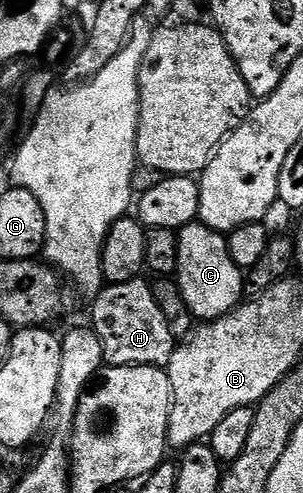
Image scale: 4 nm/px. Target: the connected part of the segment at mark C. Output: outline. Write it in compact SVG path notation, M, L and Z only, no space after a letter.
M201 222L190 223L180 229L177 245L177 280L183 303L196 315L196 320L220 319L240 303L244 302L245 271L229 257L227 235L209 229Z

